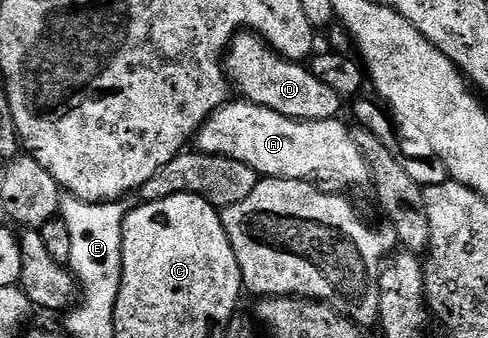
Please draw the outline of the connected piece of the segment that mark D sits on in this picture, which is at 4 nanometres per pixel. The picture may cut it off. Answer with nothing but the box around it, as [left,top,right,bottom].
[224,30,344,122]

